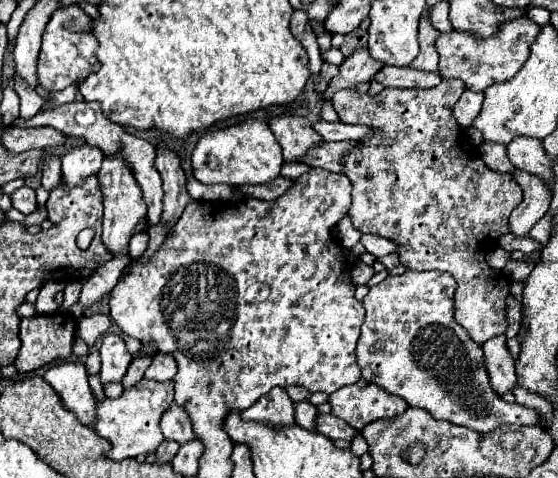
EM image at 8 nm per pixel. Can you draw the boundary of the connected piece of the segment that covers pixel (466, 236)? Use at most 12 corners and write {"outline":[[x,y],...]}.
{"outline":[[340,89],[354,229],[448,271],[472,341],[506,333],[512,175],[432,89]]}

